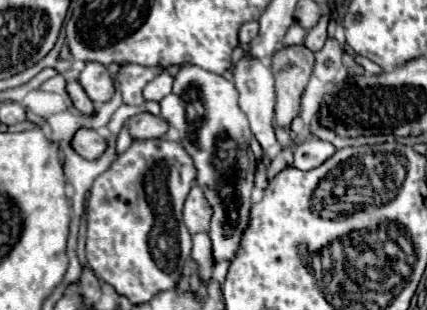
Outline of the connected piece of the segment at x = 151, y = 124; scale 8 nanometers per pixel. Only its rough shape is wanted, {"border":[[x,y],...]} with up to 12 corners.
{"border":[[141,112],[125,128],[133,140],[161,138],[169,124]]}

